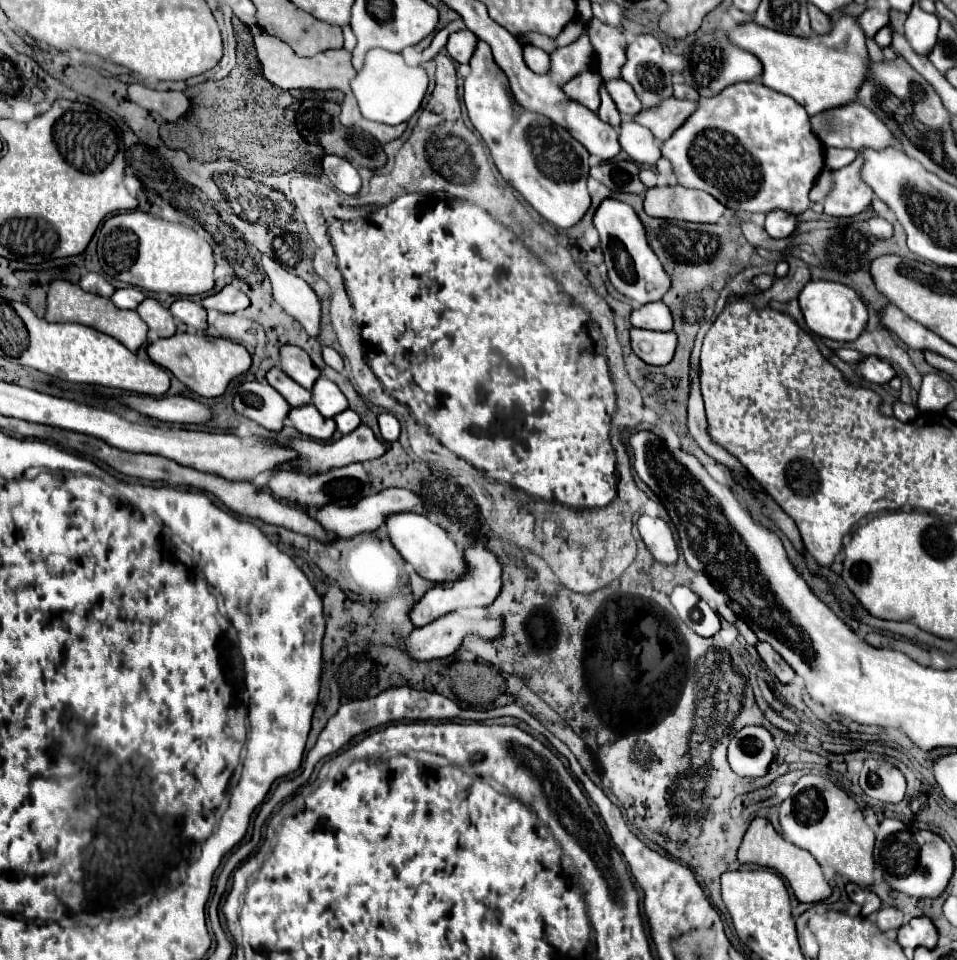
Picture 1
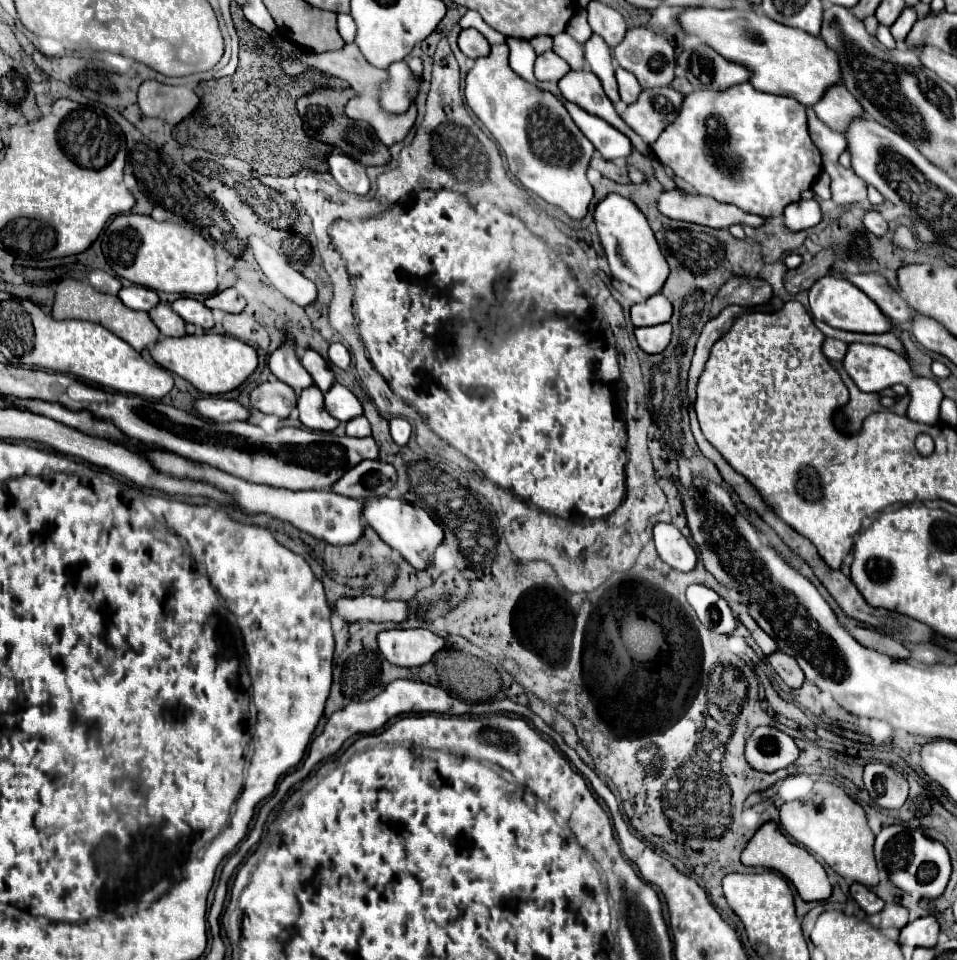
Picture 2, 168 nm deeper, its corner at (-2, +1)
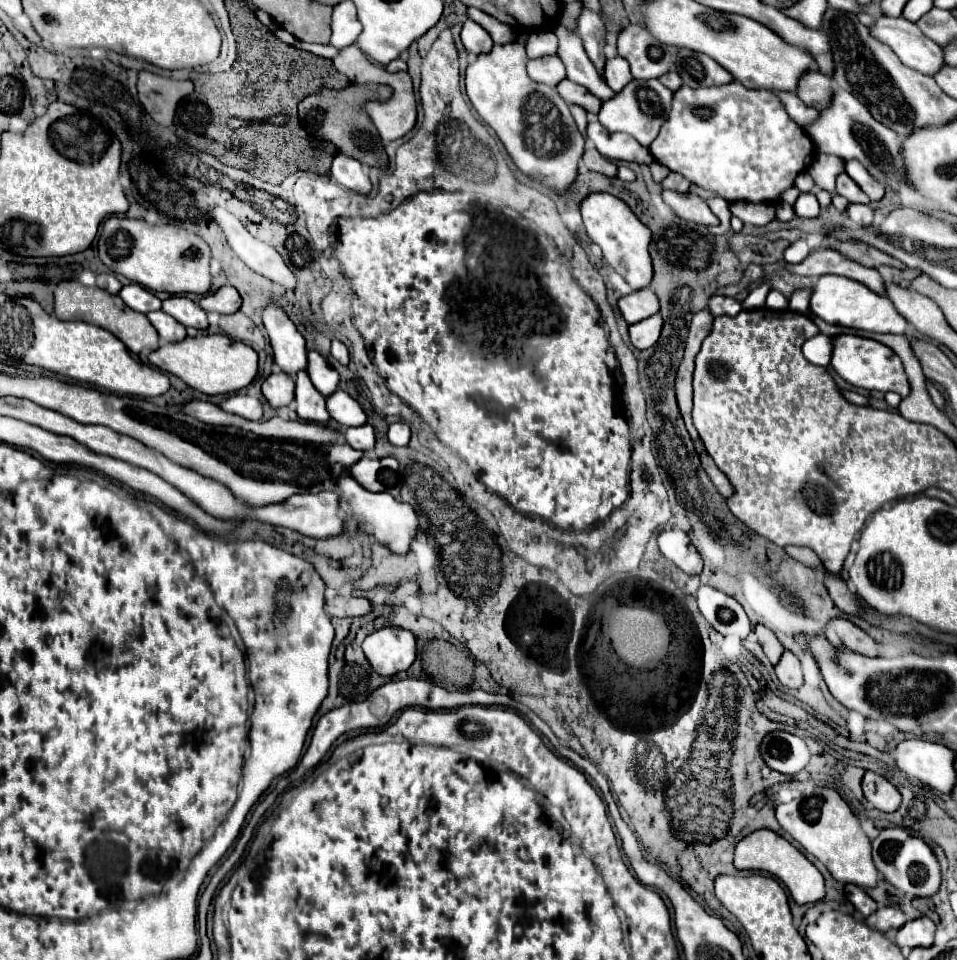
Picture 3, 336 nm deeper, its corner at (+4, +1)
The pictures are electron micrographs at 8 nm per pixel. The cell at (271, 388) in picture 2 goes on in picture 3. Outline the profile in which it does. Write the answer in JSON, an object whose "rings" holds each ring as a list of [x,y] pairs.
{"rings":[[[283,372],[279,374],[271,374],[263,386],[261,392],[265,396],[265,400],[269,402],[271,408],[283,408],[289,406],[295,398],[295,380]]]}

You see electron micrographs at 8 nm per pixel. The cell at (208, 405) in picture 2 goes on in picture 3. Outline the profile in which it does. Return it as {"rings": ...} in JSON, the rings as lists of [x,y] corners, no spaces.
{"rings":[[[233,394],[225,398],[219,404],[219,408],[227,410],[229,414],[239,414],[241,418],[247,418],[247,420],[261,420],[261,414],[263,414],[263,406],[257,398],[241,396],[241,394]]]}

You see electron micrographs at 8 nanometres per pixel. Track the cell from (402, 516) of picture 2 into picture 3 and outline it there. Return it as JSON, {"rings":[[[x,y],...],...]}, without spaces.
{"rings":[[[345,472],[339,478],[337,486],[341,490],[341,508],[343,508],[343,512],[349,514],[351,518],[355,518],[355,522],[361,530],[375,536],[377,542],[387,546],[389,550],[395,550],[395,554],[407,554],[407,550],[411,548],[409,544],[415,540],[417,530],[419,530],[417,514],[409,504],[395,500],[391,494],[375,494],[375,492],[365,490],[363,486],[359,486],[359,482],[355,482],[349,476],[349,472]]]}

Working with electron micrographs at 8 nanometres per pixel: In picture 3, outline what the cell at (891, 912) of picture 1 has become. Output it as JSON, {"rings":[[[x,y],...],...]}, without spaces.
{"rings":[[[885,906],[885,908],[879,908],[877,912],[877,930],[879,932],[889,932],[889,930],[899,930],[905,922],[907,922],[907,916],[899,910],[899,908],[893,908],[893,906]]]}

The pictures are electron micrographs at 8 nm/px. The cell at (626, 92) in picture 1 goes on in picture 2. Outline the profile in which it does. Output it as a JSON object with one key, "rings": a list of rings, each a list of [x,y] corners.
{"rings":[[[617,68],[617,84],[619,84],[619,94],[621,94],[621,100],[625,104],[633,104],[637,100],[637,96],[641,94],[641,86],[635,78],[635,74],[631,74],[629,70],[625,68]]]}

